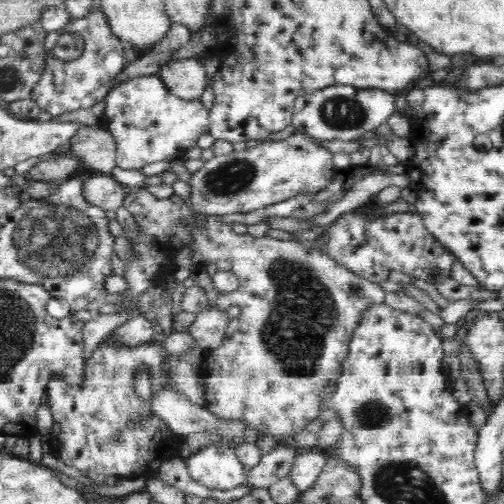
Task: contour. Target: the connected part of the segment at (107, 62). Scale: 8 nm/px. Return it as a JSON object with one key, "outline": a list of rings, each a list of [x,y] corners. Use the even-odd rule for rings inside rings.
{"outline":[[[95,5],[88,16],[72,17],[62,29],[47,33],[45,51],[44,74],[37,81],[31,99],[40,106],[40,110],[50,112],[53,118],[79,108],[90,110],[94,104],[104,100],[104,97],[112,90],[111,84],[122,74],[124,67],[128,64],[124,54],[124,44],[121,38],[112,32],[108,19],[99,5]],[[65,32],[82,36],[84,40],[84,53],[78,60],[58,60],[52,54],[59,36]]]}

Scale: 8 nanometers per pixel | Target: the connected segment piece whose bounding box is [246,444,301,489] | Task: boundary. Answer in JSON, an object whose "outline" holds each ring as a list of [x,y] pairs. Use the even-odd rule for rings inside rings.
{"outline":[[[278,444],[266,456],[262,456],[261,462],[246,474],[246,484],[252,489],[268,488],[278,478],[288,477],[300,452],[301,450],[290,444]]]}

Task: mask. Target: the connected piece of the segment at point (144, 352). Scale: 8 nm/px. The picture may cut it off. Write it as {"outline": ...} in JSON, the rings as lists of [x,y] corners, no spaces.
{"outline":[[[102,340],[97,348],[92,352],[92,357],[85,364],[84,383],[82,385],[68,384],[61,376],[53,376],[47,383],[48,405],[54,417],[52,430],[46,439],[50,444],[54,455],[63,461],[66,466],[78,469],[87,474],[91,480],[105,483],[106,476],[117,476],[136,480],[136,478],[150,479],[159,472],[163,462],[179,457],[179,451],[184,444],[184,437],[176,435],[162,418],[154,414],[153,402],[142,400],[136,393],[134,387],[134,376],[140,370],[140,366],[145,366],[150,371],[151,379],[154,382],[154,396],[161,390],[174,388],[170,382],[170,377],[166,375],[167,350],[158,342],[140,343],[130,347],[122,343],[106,343]]]}

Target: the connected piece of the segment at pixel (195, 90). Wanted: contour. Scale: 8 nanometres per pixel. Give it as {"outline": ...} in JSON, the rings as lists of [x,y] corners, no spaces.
{"outline":[[[186,58],[166,62],[156,74],[168,90],[184,100],[198,100],[210,79],[206,75],[203,61],[199,58]]]}

